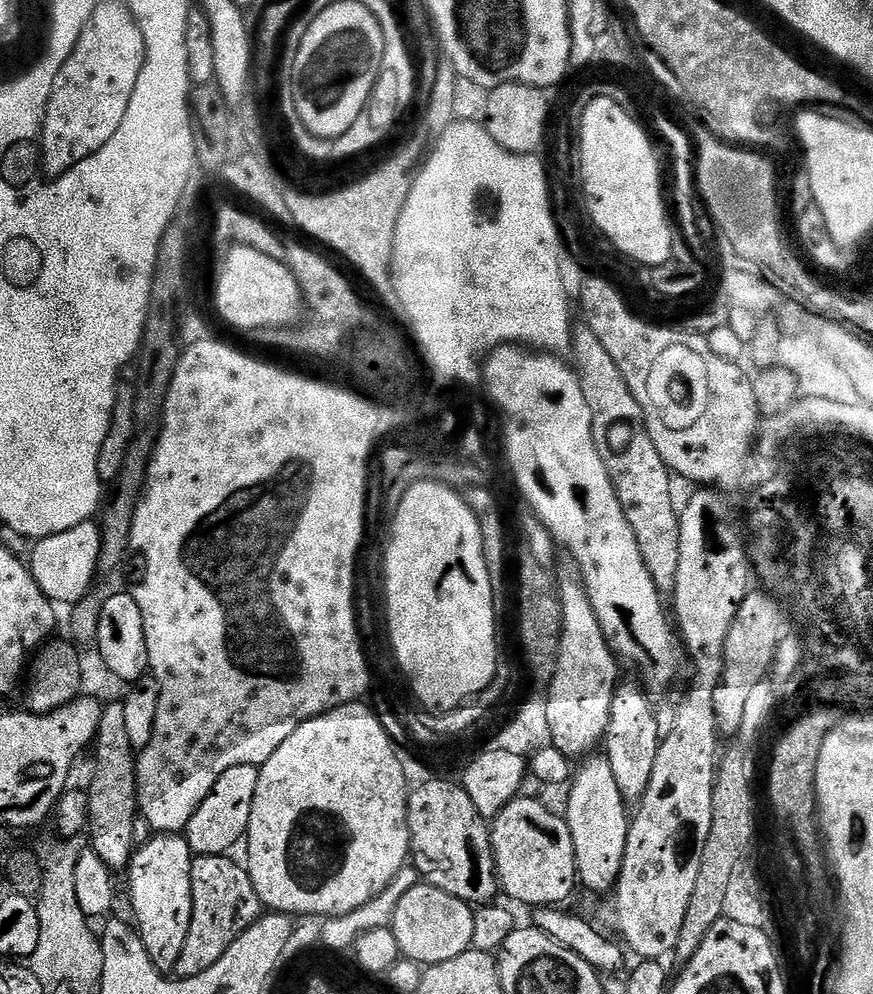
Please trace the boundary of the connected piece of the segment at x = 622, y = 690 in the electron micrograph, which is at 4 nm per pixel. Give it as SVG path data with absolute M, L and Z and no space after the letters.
M624 682L617 687L606 737L606 757L625 802L639 802L646 794L646 788L650 786L650 776L654 774L654 758L658 758L662 739L662 728L660 732L656 712L648 701L649 693L639 683L636 684Z

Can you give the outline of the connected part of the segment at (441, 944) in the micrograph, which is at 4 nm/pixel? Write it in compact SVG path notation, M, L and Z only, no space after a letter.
M418 882L398 902L390 927L394 938L398 938L401 957L427 966L450 962L472 948L475 917L473 905L454 898L454 894L446 894L446 890L438 890L432 884Z

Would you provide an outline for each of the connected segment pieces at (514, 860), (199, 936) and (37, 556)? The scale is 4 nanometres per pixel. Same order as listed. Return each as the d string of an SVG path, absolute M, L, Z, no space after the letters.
M527 794L516 797L507 804L491 821L492 853L496 859L496 874L503 895L517 900L520 904L529 904L529 909L551 908L564 906L572 896L572 891L578 888L574 838L565 817L558 811L551 812L540 800L531 800Z
M231 855L198 856L192 862L192 917L182 958L178 958L175 975L197 976L219 964L228 947L262 915L262 905L243 863L235 864Z
M87 520L62 534L50 534L36 541L30 557L30 571L34 582L53 605L71 606L93 591L92 583L98 577L102 538L99 523Z

